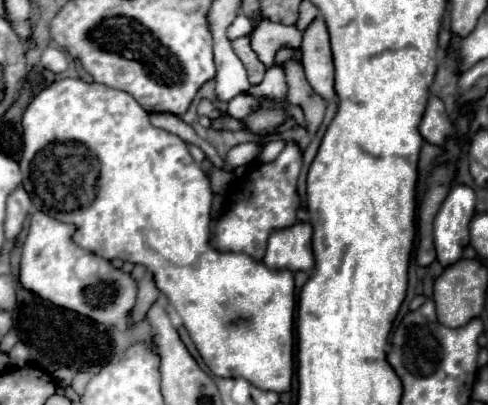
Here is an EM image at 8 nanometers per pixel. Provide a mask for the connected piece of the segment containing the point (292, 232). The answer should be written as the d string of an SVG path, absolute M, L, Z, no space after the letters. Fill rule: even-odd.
M295 222L293 226L273 230L263 262L273 270L311 270L315 264L311 250L311 234L313 228L307 222Z

